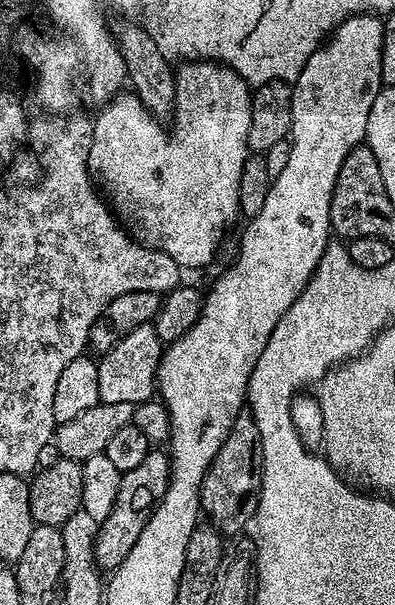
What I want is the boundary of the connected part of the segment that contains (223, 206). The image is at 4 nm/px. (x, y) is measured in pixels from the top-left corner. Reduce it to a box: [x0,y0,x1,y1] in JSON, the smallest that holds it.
[89,60,253,270]

